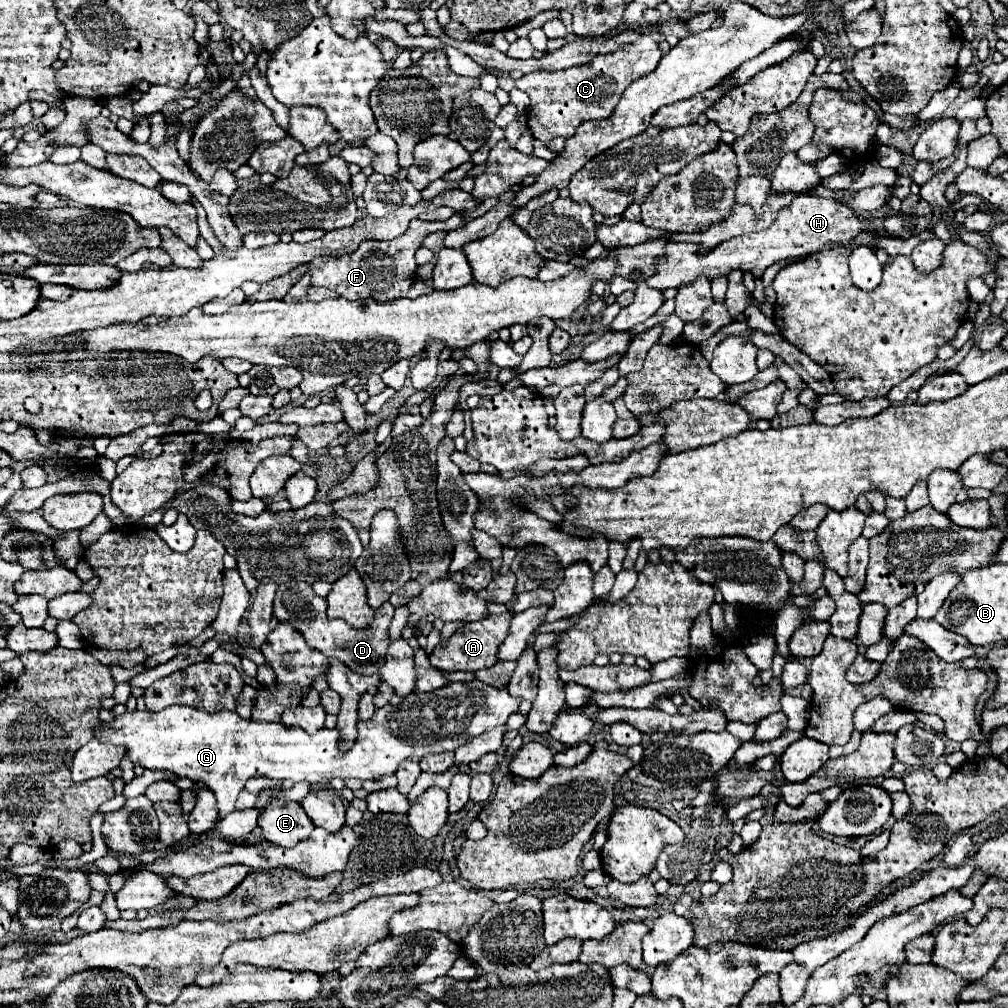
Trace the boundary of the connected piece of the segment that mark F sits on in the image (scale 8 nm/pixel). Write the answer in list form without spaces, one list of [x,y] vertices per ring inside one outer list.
[[[456,212],[452,218],[446,222],[424,222],[424,220],[412,220],[408,230],[386,242],[378,240],[366,240],[360,244],[360,248],[352,256],[320,256],[308,264],[308,270],[312,272],[312,286],[326,286],[334,292],[338,292],[346,300],[364,300],[364,298],[376,298],[378,302],[384,300],[396,300],[396,298],[406,298],[410,286],[416,280],[416,260],[414,254],[422,246],[422,240],[438,230],[458,230],[464,226],[464,212]]]

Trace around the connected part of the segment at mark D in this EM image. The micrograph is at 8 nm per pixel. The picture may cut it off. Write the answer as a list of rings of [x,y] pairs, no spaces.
[[[290,580],[286,584],[278,586],[276,598],[274,598],[274,616],[280,622],[288,622],[292,624],[292,628],[296,628],[296,632],[300,632],[306,640],[306,644],[310,648],[316,648],[320,652],[324,652],[328,658],[334,658],[342,664],[346,664],[352,672],[362,674],[362,676],[370,676],[376,674],[384,662],[390,638],[388,638],[388,628],[394,616],[394,606],[388,602],[384,604],[384,608],[380,608],[372,620],[372,624],[368,624],[366,628],[348,628],[346,630],[346,622],[344,620],[328,620],[326,616],[326,600],[322,600],[318,594],[314,594],[312,586],[308,586],[306,582],[296,582]]]

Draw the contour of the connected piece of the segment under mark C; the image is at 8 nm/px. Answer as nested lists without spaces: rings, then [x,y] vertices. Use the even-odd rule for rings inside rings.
[[[642,34],[640,40],[632,46],[628,44],[628,48],[622,48],[610,56],[596,56],[594,64],[582,64],[556,72],[532,72],[522,76],[520,80],[516,80],[516,86],[530,98],[528,128],[532,136],[548,144],[556,136],[574,136],[576,128],[582,122],[608,118],[614,112],[626,86],[636,78],[652,72],[658,66],[660,58],[662,52],[658,44],[650,36]]]

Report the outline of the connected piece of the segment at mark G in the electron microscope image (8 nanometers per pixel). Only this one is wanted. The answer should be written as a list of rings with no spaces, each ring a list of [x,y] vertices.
[[[474,680],[474,682],[470,682],[470,684],[460,684],[460,682],[454,682],[454,684],[450,684],[448,688],[440,688],[440,690],[436,690],[436,692],[432,692],[430,694],[430,698],[432,698],[432,702],[434,704],[418,704],[418,694],[416,692],[412,692],[410,696],[406,696],[400,704],[398,704],[398,708],[394,710],[394,706],[392,704],[388,704],[388,706],[384,706],[384,708],[380,708],[380,710],[376,710],[376,716],[372,718],[372,720],[362,720],[360,724],[358,724],[358,732],[360,732],[360,736],[358,736],[358,740],[356,740],[356,744],[352,746],[352,752],[346,752],[346,754],[342,754],[338,748],[336,748],[336,744],[338,744],[338,730],[334,728],[334,730],[326,730],[326,728],[322,728],[320,732],[316,732],[316,734],[308,734],[308,732],[304,732],[302,728],[286,728],[284,724],[270,724],[270,722],[254,722],[254,720],[244,720],[244,718],[240,718],[236,712],[228,712],[228,710],[222,710],[222,712],[214,712],[214,714],[210,714],[210,712],[204,712],[204,710],[198,710],[198,708],[190,708],[190,706],[172,706],[172,708],[164,708],[164,710],[160,710],[160,712],[148,712],[148,710],[144,710],[144,712],[140,712],[140,710],[134,710],[134,712],[124,712],[122,716],[114,716],[114,720],[112,722],[100,722],[98,726],[94,726],[94,736],[96,736],[96,740],[100,740],[100,742],[108,742],[108,744],[122,744],[124,748],[126,748],[126,756],[128,756],[128,760],[134,764],[134,766],[140,766],[140,768],[148,768],[148,770],[168,770],[168,772],[174,772],[178,778],[190,778],[190,780],[200,780],[200,782],[204,782],[208,788],[212,788],[212,792],[214,792],[214,796],[216,796],[216,800],[218,800],[218,810],[220,810],[220,814],[218,814],[218,818],[224,818],[226,814],[230,814],[230,812],[234,812],[234,804],[236,804],[236,796],[240,794],[240,790],[244,788],[244,784],[246,784],[246,780],[248,778],[256,778],[256,776],[266,776],[266,778],[274,778],[274,780],[292,780],[292,782],[308,782],[308,784],[316,784],[316,782],[320,782],[320,780],[332,780],[332,778],[360,778],[360,780],[376,780],[378,776],[386,776],[386,774],[394,774],[396,770],[398,770],[398,766],[400,766],[400,762],[404,762],[404,760],[414,760],[414,762],[420,762],[426,754],[440,754],[440,752],[454,752],[458,746],[462,746],[462,744],[466,744],[466,742],[470,742],[472,738],[476,738],[476,736],[480,736],[480,734],[484,734],[486,730],[490,730],[490,728],[494,728],[494,726],[500,726],[500,724],[506,724],[506,720],[508,720],[508,716],[510,714],[514,714],[516,710],[518,710],[518,704],[520,704],[520,700],[516,700],[516,698],[512,698],[512,696],[508,696],[508,690],[498,690],[498,688],[492,688],[492,686],[488,686],[488,684],[484,684],[484,682],[480,682],[480,680]]]

